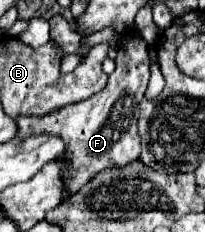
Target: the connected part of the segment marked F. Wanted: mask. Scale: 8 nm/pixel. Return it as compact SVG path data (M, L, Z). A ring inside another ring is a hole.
M128 28L118 40L116 70L108 76L106 86L88 100L56 108L44 116L18 116L16 118L16 138L52 134L64 140L62 158L68 168L64 172L64 200L76 194L88 180L106 168L120 168L134 162L140 156L140 138L138 138L138 104L146 92L150 78L150 60L148 46L144 38Z

